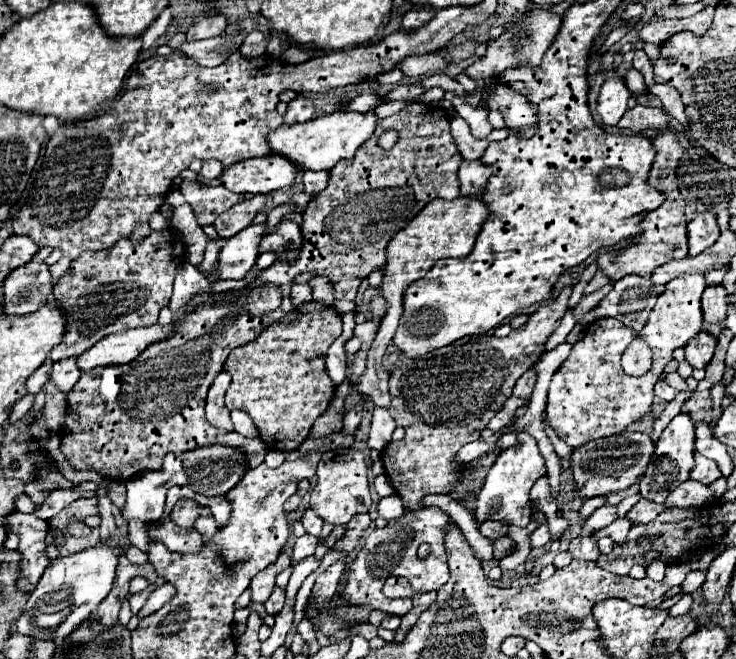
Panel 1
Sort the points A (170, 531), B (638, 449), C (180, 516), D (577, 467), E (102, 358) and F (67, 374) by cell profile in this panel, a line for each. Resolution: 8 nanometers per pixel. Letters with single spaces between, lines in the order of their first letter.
A
B D
C
E
F

